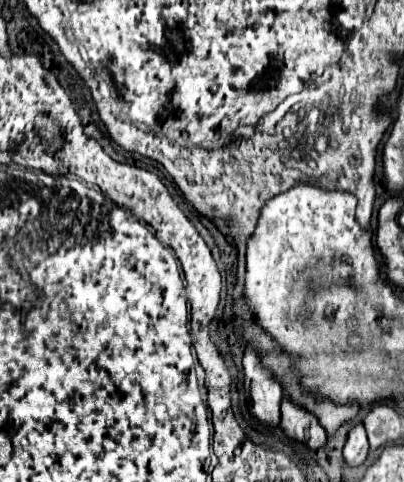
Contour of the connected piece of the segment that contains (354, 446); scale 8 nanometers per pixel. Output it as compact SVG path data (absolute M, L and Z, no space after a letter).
M357 424L351 428L347 444L343 448L343 460L347 462L347 466L361 466L367 458L369 452L369 442L367 442L367 434L363 424Z

